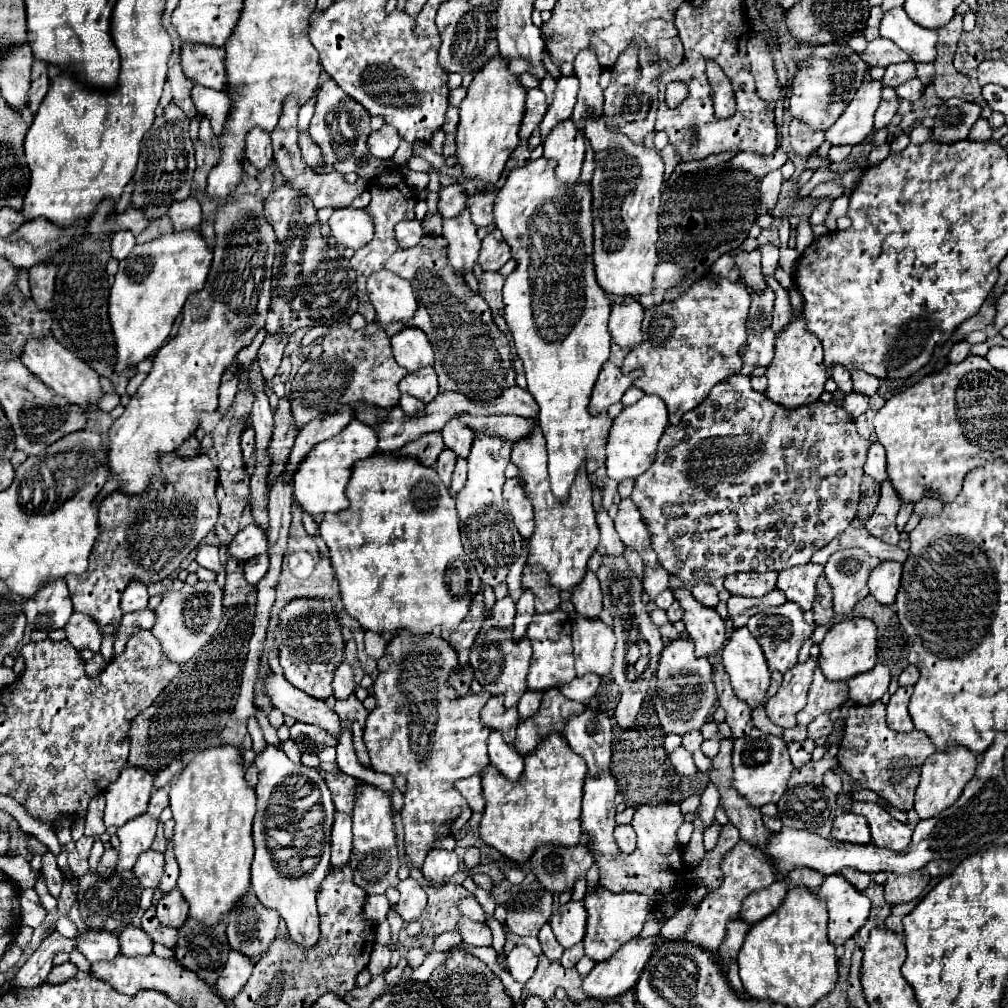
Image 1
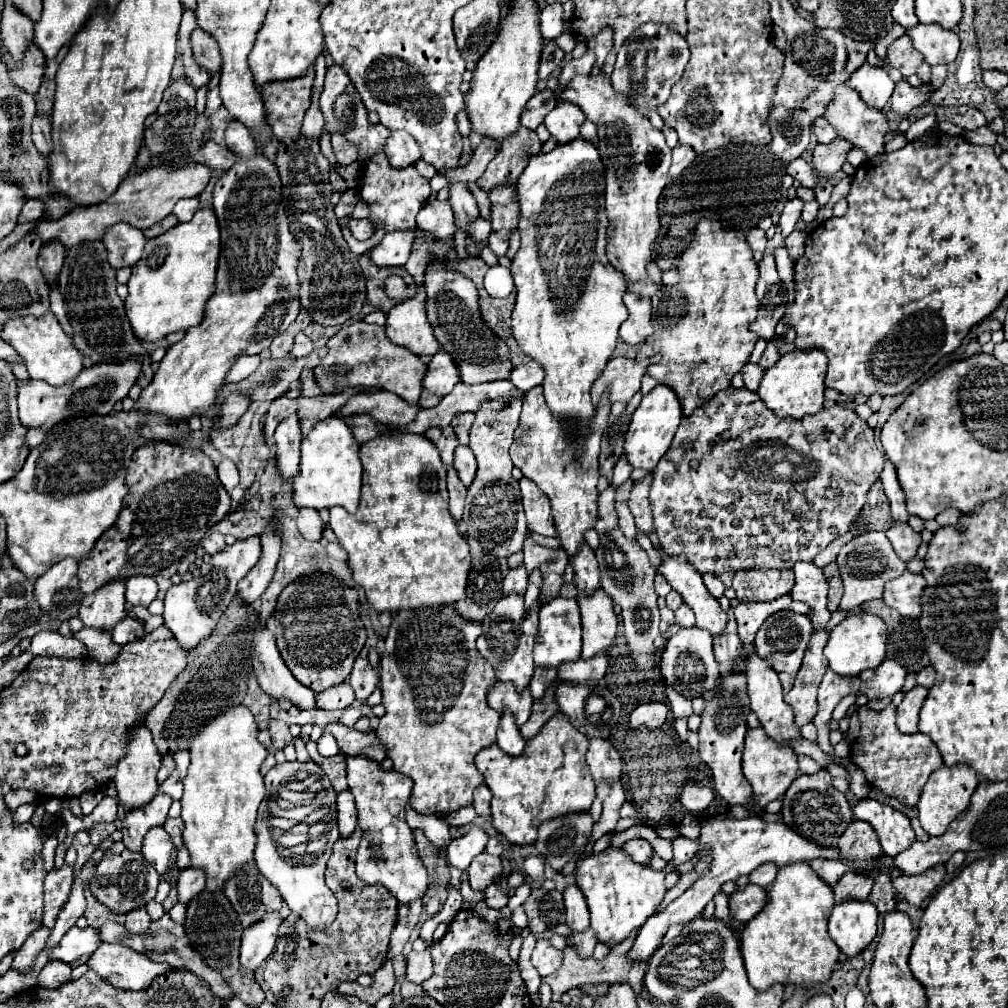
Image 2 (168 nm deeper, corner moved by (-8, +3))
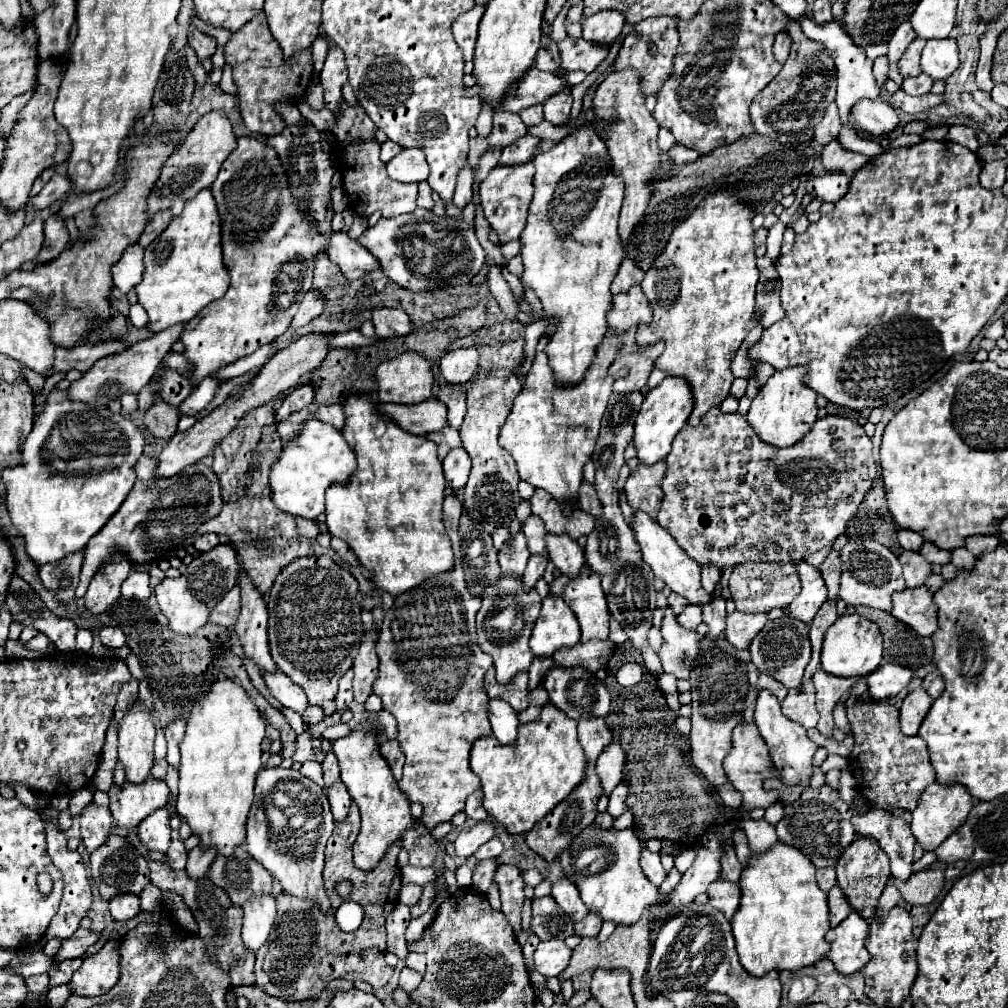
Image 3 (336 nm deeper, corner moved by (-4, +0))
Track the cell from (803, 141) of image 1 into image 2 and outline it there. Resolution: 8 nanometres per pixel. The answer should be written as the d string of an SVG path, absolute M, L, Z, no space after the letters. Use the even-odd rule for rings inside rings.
M825 117L817 119L817 123L813 125L813 135L817 137L819 143L831 143L831 141L837 137L835 129L831 127L831 123L829 123Z

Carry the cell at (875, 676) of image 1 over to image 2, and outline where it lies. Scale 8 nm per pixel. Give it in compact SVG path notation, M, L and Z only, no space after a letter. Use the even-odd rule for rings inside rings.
M885 659L881 667L875 667L873 671L863 671L859 675L861 679L861 693L867 699L883 699L883 697L893 697L897 691L901 691L905 683L907 669L899 665L897 661Z

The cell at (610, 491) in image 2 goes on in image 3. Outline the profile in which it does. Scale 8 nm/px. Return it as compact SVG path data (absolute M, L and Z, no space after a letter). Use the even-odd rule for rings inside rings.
M587 482L581 484L577 502L579 502L579 508L581 508L583 512L587 512L589 516L593 516L593 518L597 518L597 516L601 514L601 502L599 502L597 492L595 492L595 488L593 488L591 484L587 484Z

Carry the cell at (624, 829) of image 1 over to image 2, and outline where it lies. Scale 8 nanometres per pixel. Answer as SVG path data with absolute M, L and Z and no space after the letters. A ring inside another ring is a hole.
M631 839L623 847L625 847L625 851L629 851L629 855L633 859L637 859L637 863L641 863L641 865L649 865L651 863L653 847L645 839Z

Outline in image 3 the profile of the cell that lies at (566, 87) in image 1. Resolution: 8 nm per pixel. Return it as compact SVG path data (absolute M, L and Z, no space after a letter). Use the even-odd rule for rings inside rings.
M583 38L579 40L563 40L559 44L561 52L561 68L567 72L583 70L583 72L593 72L607 56L607 46L599 46L593 42L585 42Z

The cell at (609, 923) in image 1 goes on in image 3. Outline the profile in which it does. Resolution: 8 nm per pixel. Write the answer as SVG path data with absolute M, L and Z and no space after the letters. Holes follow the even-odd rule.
M587 826L559 856L559 862L565 870L565 876L579 888L581 900L585 902L587 910L595 916L615 922L617 926L633 926L645 908L657 904L659 888L645 878L639 866L639 852L641 842L631 828L627 830L601 830Z

